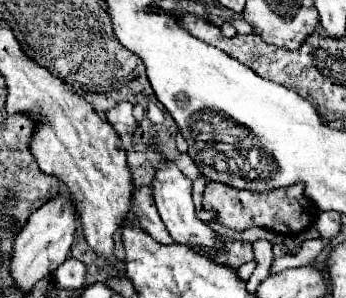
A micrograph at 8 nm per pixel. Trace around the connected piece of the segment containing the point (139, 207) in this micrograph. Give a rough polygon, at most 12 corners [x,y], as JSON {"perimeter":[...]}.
{"perimeter":[[151,186],[133,188],[131,216],[161,244],[172,244]]}

